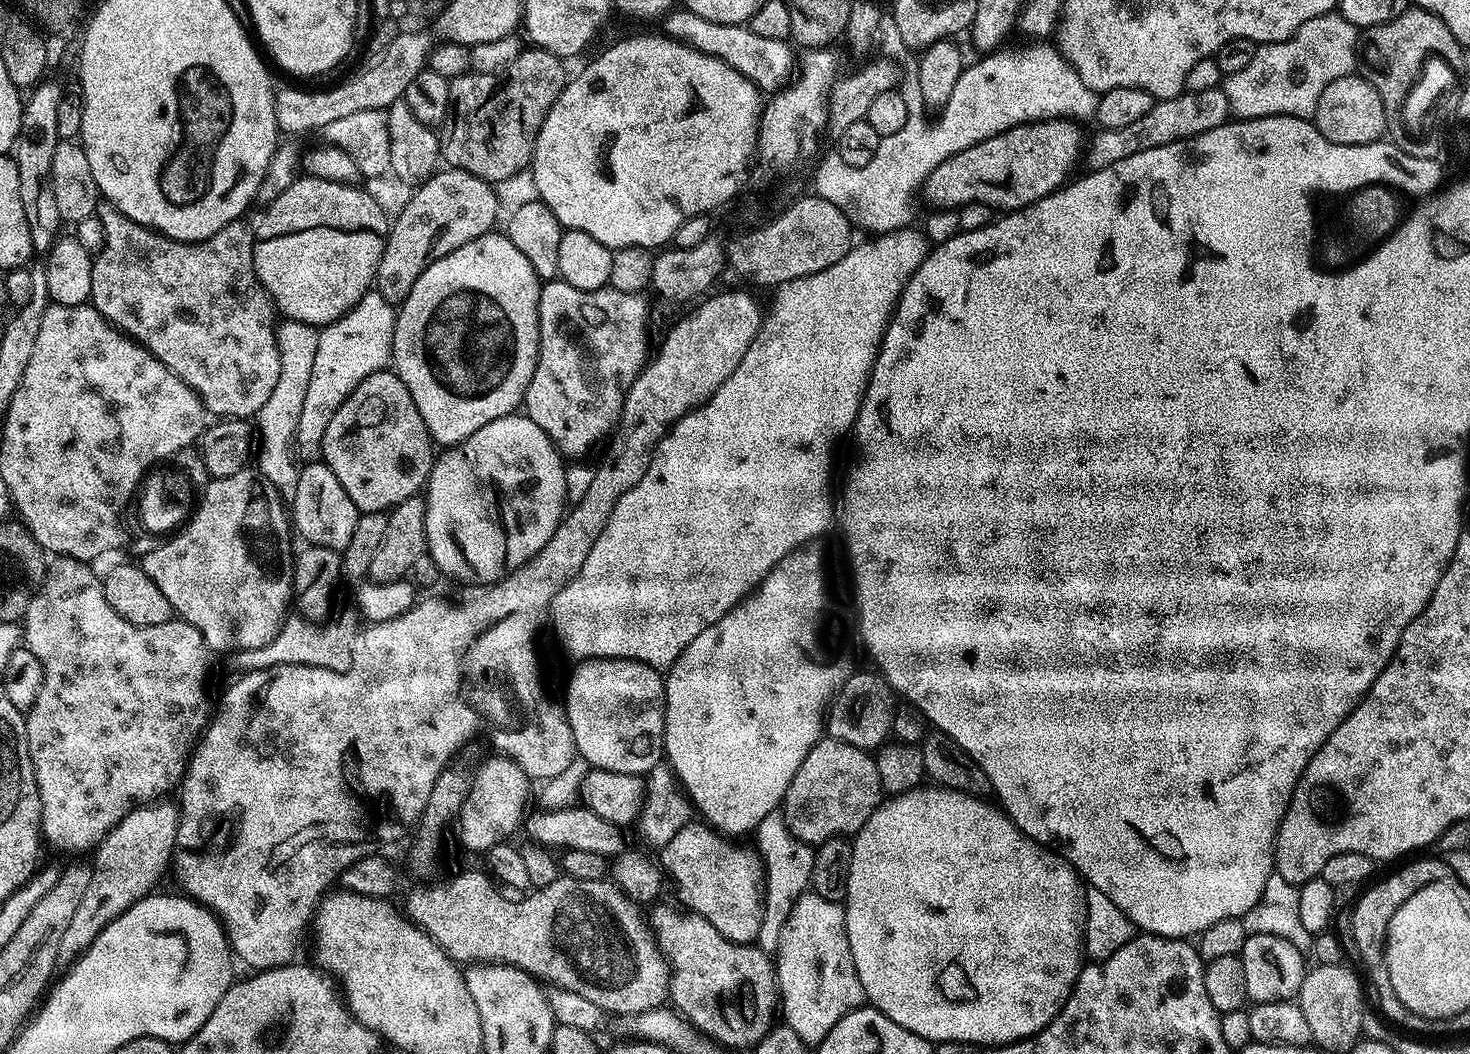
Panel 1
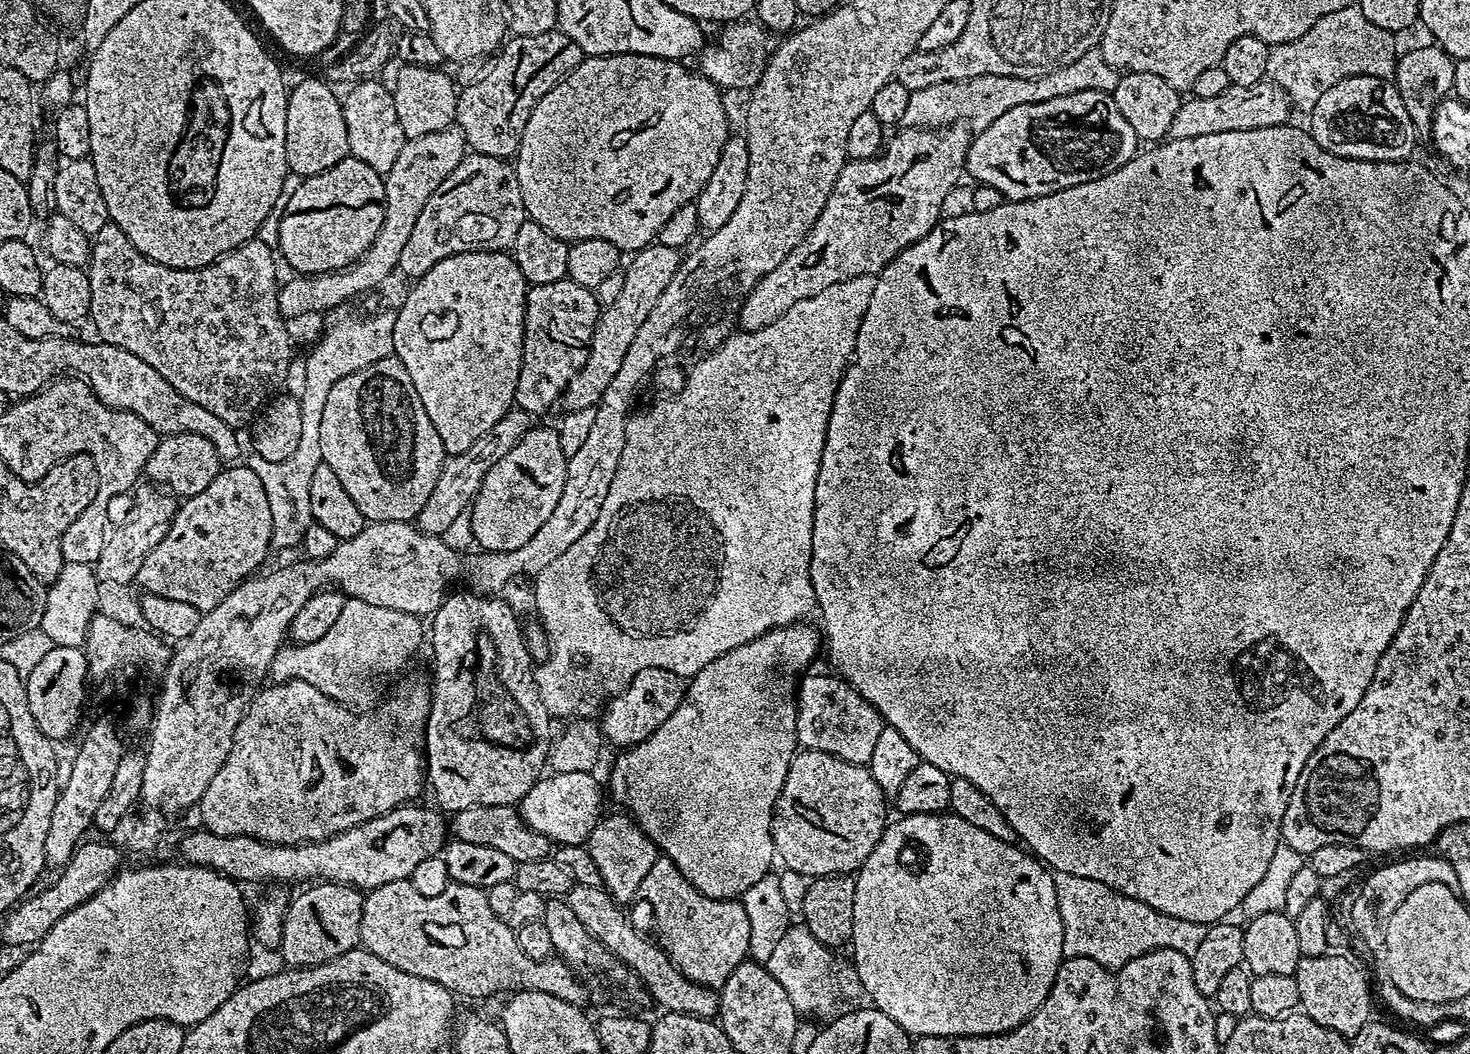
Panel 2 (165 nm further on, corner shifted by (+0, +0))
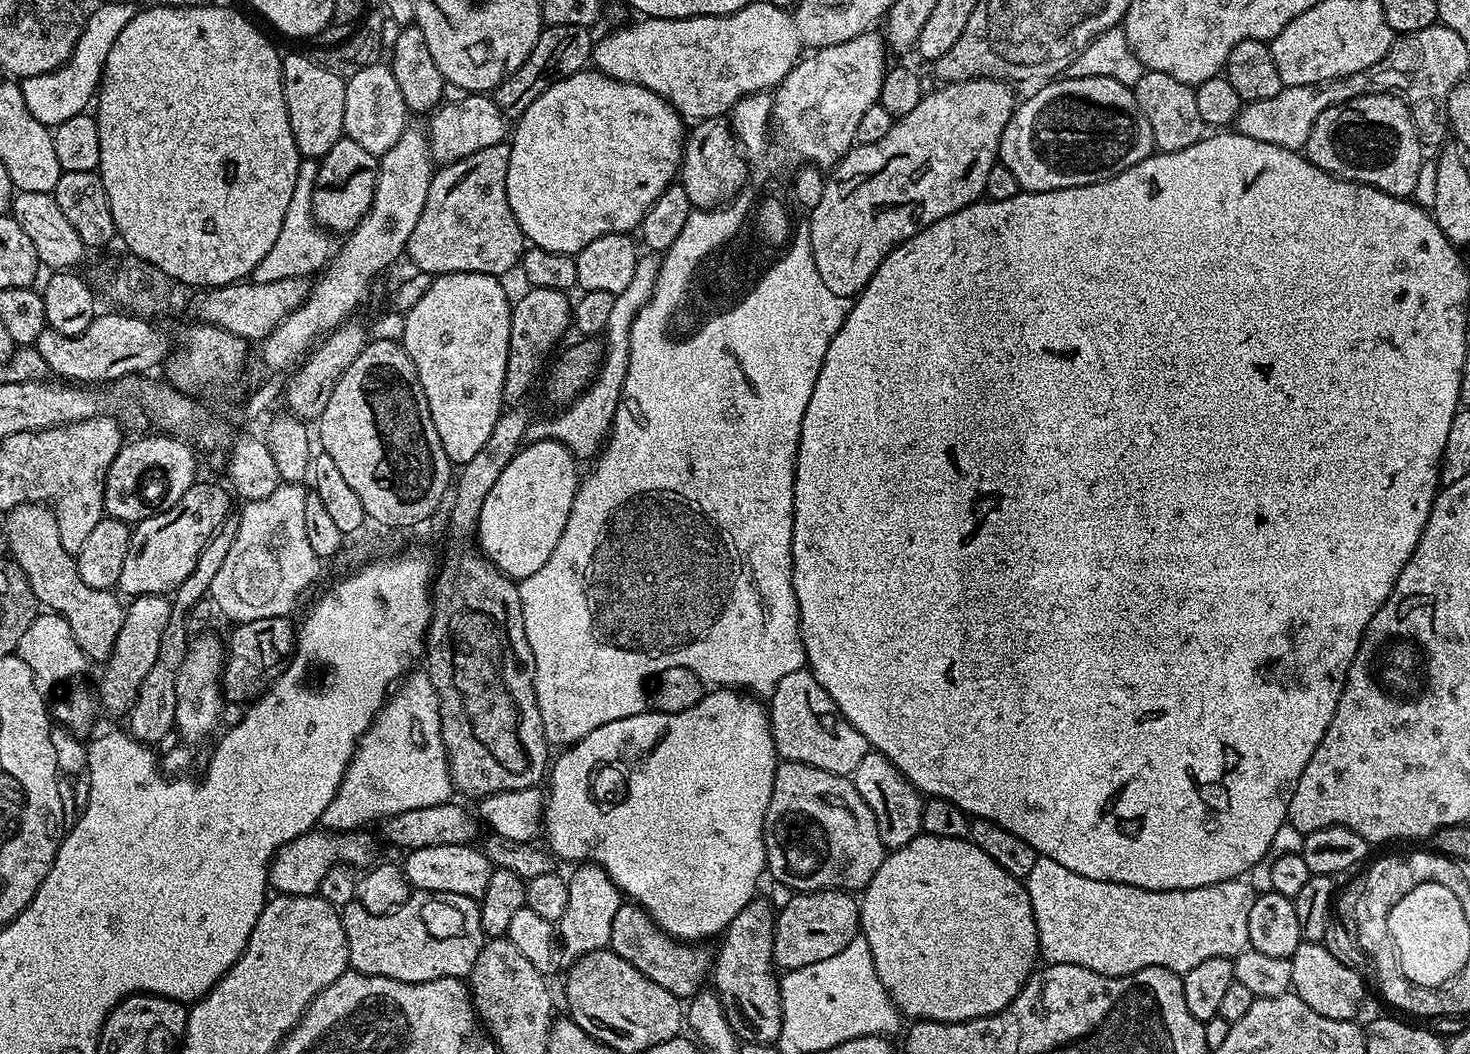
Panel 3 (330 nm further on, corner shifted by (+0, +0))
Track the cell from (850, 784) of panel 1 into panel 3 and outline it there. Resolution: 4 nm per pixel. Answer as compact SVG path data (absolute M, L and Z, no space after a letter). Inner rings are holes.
M785 760L776 766L772 797L764 813L764 850L769 875L794 892L816 892L824 888L861 891L877 873L878 866L882 866L886 855L882 838L878 838L878 822L870 806L862 802L851 779L793 760Z

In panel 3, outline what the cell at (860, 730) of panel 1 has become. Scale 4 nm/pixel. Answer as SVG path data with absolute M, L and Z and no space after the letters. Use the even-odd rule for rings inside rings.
M811 671L786 674L771 694L770 703L766 708L768 727L772 729L772 741L781 761L802 762L830 774L851 777L858 762L862 762L870 750L868 739L836 709L830 694L814 679Z

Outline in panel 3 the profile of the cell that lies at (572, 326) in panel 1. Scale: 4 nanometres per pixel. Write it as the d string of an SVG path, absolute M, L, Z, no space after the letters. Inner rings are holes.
M529 287L524 296L512 304L510 322L510 350L506 358L506 378L504 379L504 402L516 406L520 399L532 388L540 367L548 355L553 355L552 347L567 334L572 324L572 305L569 293L545 288Z

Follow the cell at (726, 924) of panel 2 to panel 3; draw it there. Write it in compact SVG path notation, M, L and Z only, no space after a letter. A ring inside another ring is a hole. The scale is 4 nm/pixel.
M621 903L618 914L614 914L614 927L610 930L610 951L618 954L618 958L626 958L626 962L642 970L650 982L658 982L662 990L670 990L670 994L675 996L691 998L701 991L703 984L700 983L704 976L706 980L710 968L710 956L700 948L703 947L669 936L635 903Z

